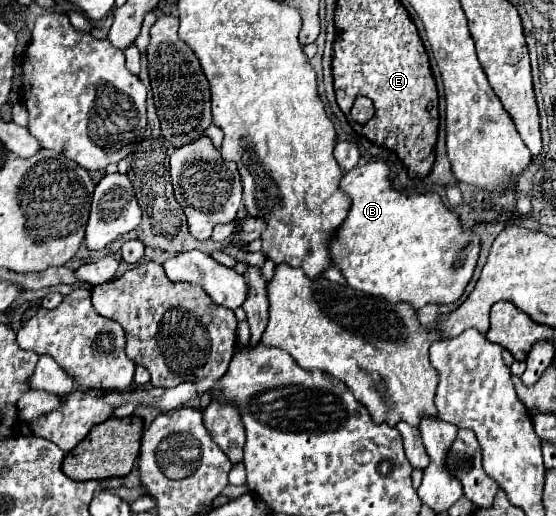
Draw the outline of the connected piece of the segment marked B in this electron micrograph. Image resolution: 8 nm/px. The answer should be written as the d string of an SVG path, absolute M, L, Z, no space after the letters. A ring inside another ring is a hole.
M370 162L344 172L340 178L340 190L350 196L352 206L346 220L330 238L328 250L334 266L340 268L350 288L390 302L408 302L414 310L420 310L426 304L450 304L462 296L478 260L480 238L476 234L470 238L470 232L462 228L458 216L442 204L438 194L406 196L396 192L388 182L388 166L384 162Z

